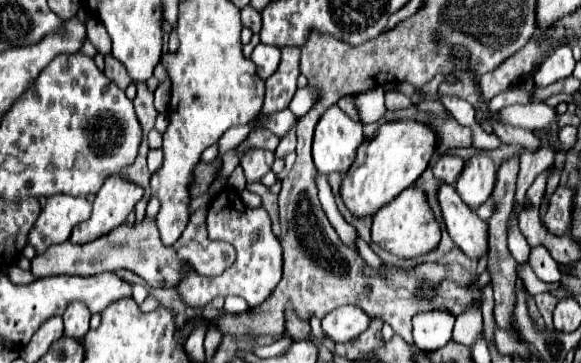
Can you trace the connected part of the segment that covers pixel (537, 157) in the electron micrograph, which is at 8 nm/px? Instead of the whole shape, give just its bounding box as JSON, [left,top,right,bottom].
[514,144,556,212]

